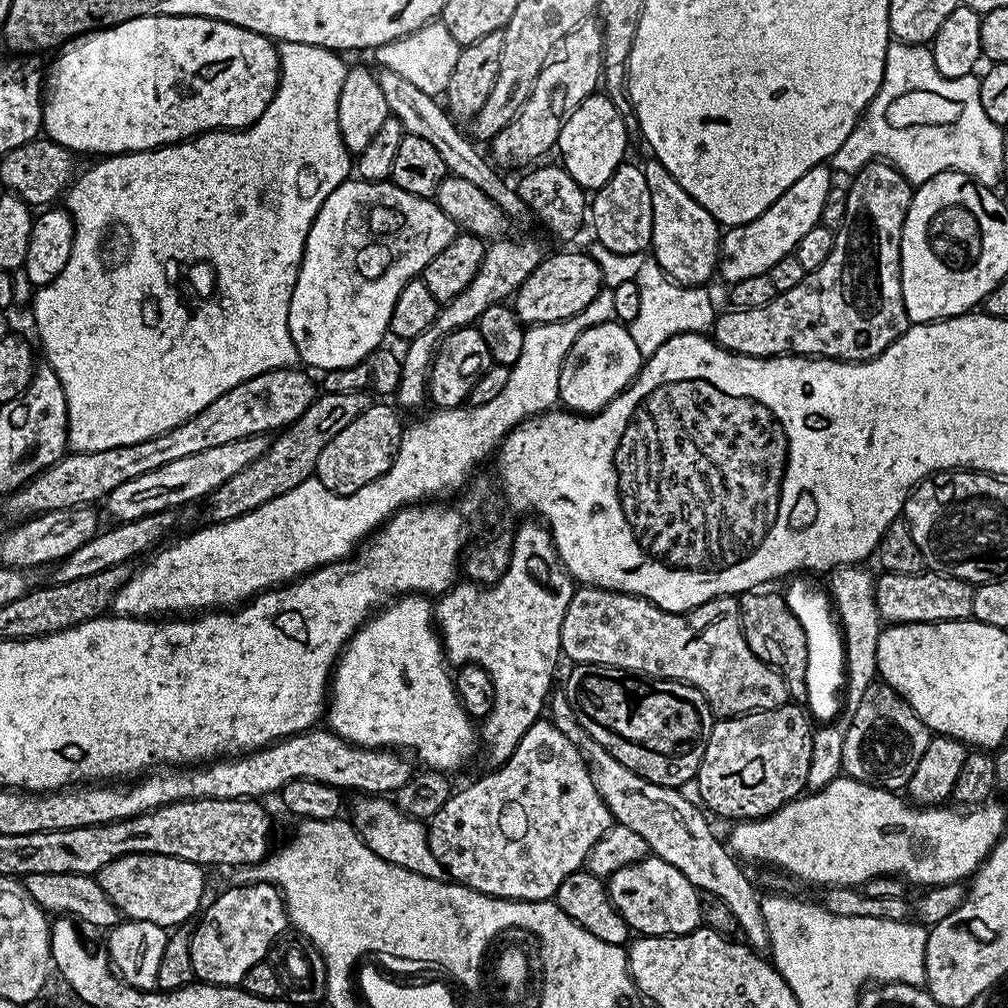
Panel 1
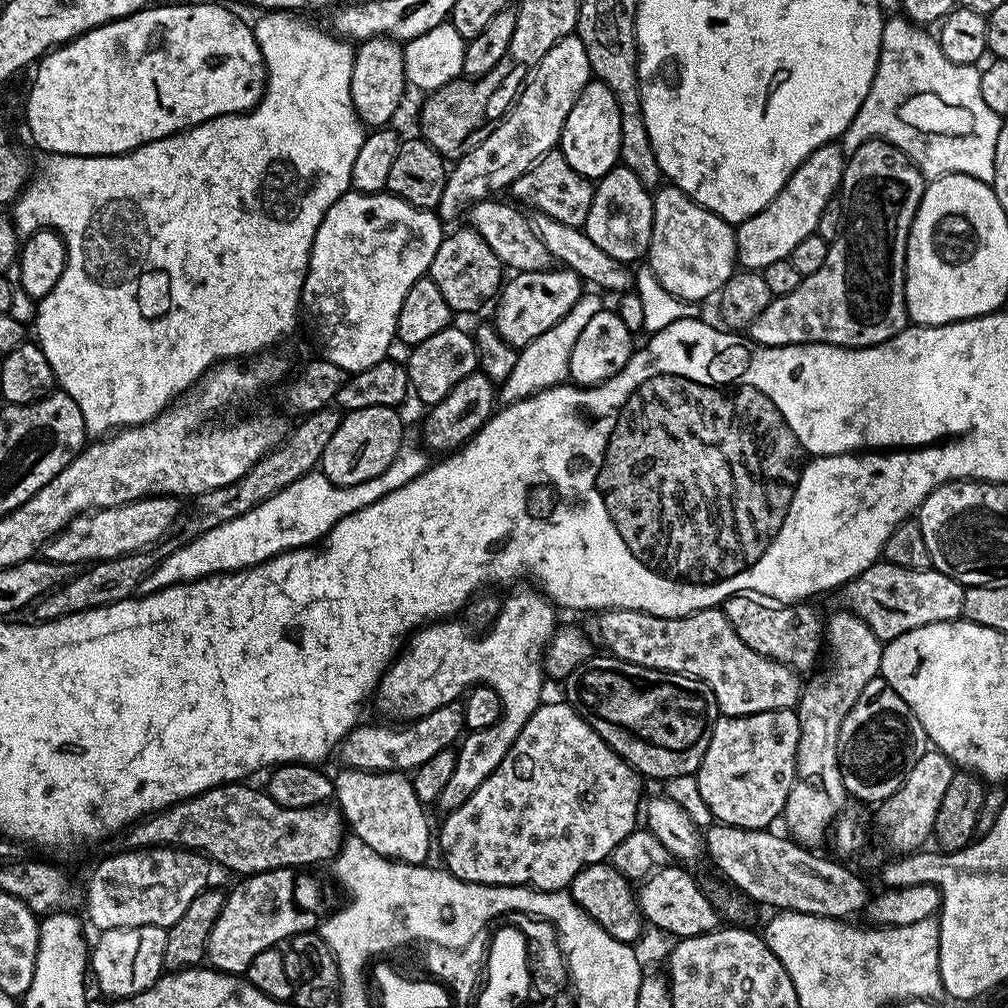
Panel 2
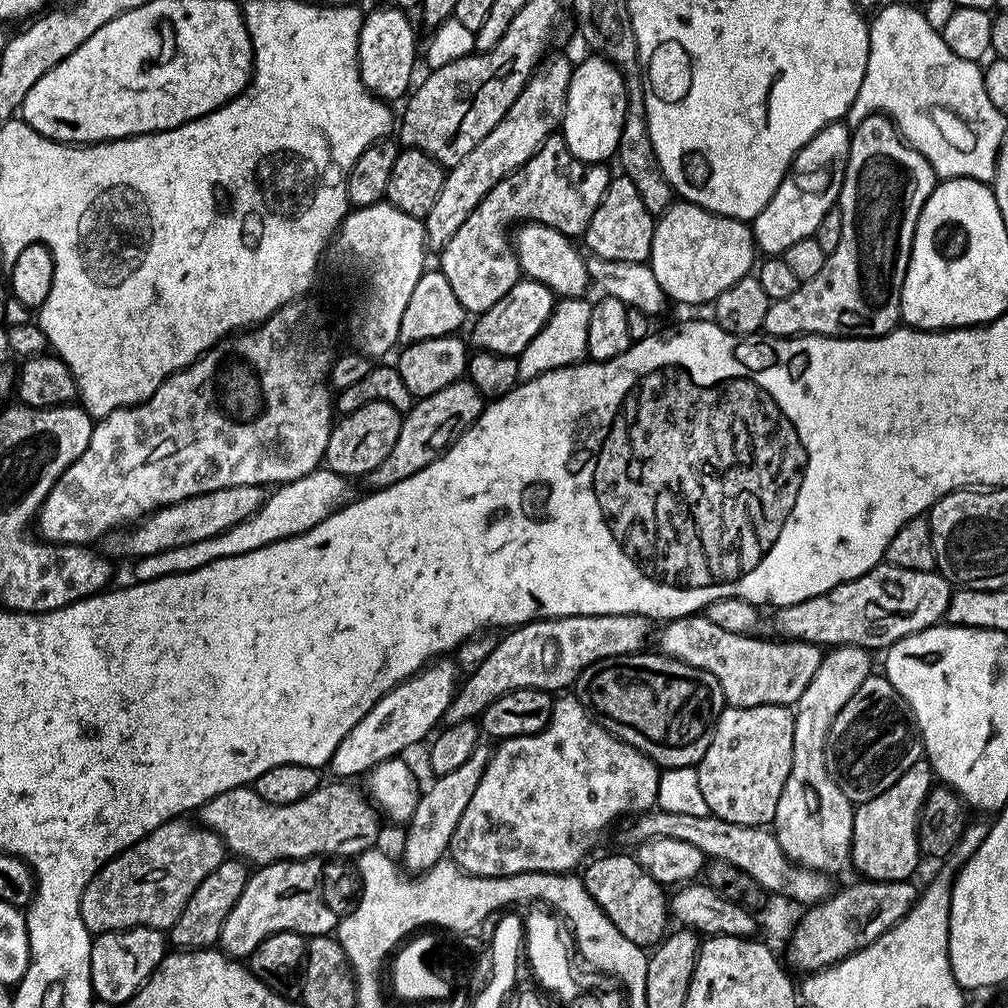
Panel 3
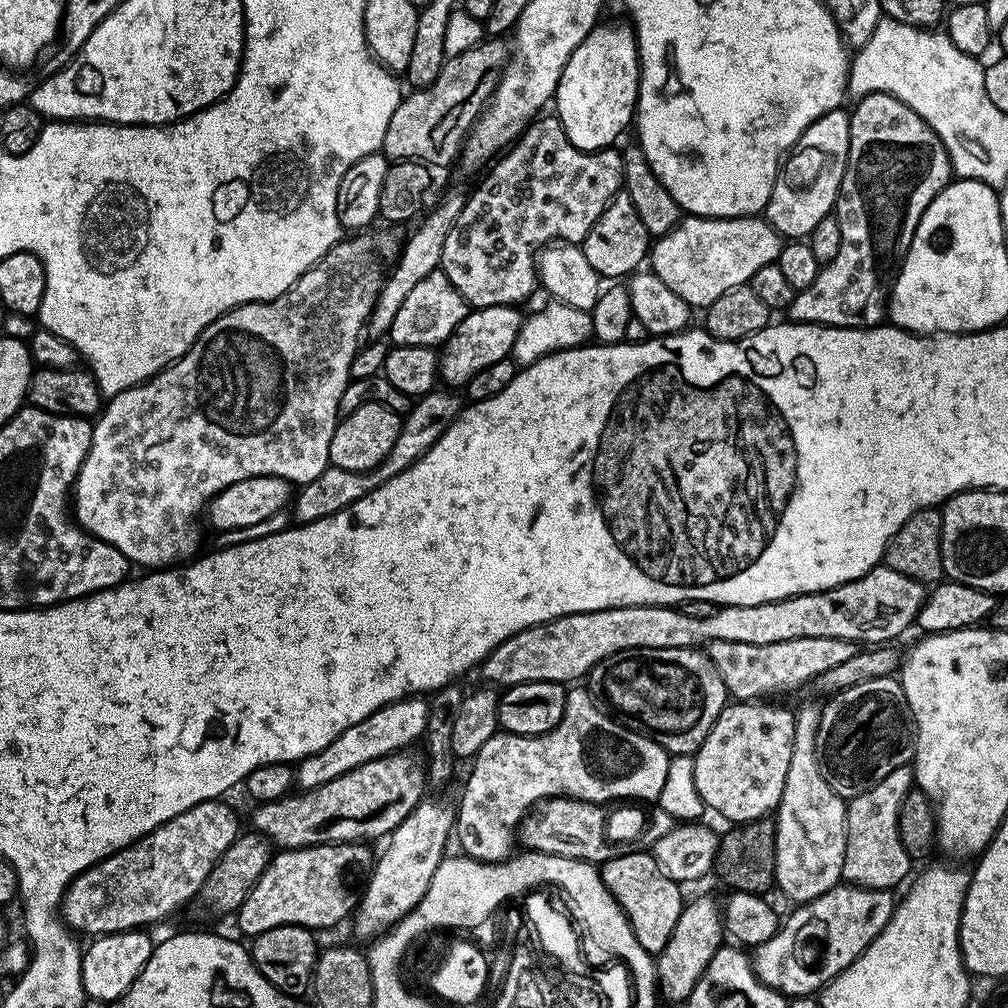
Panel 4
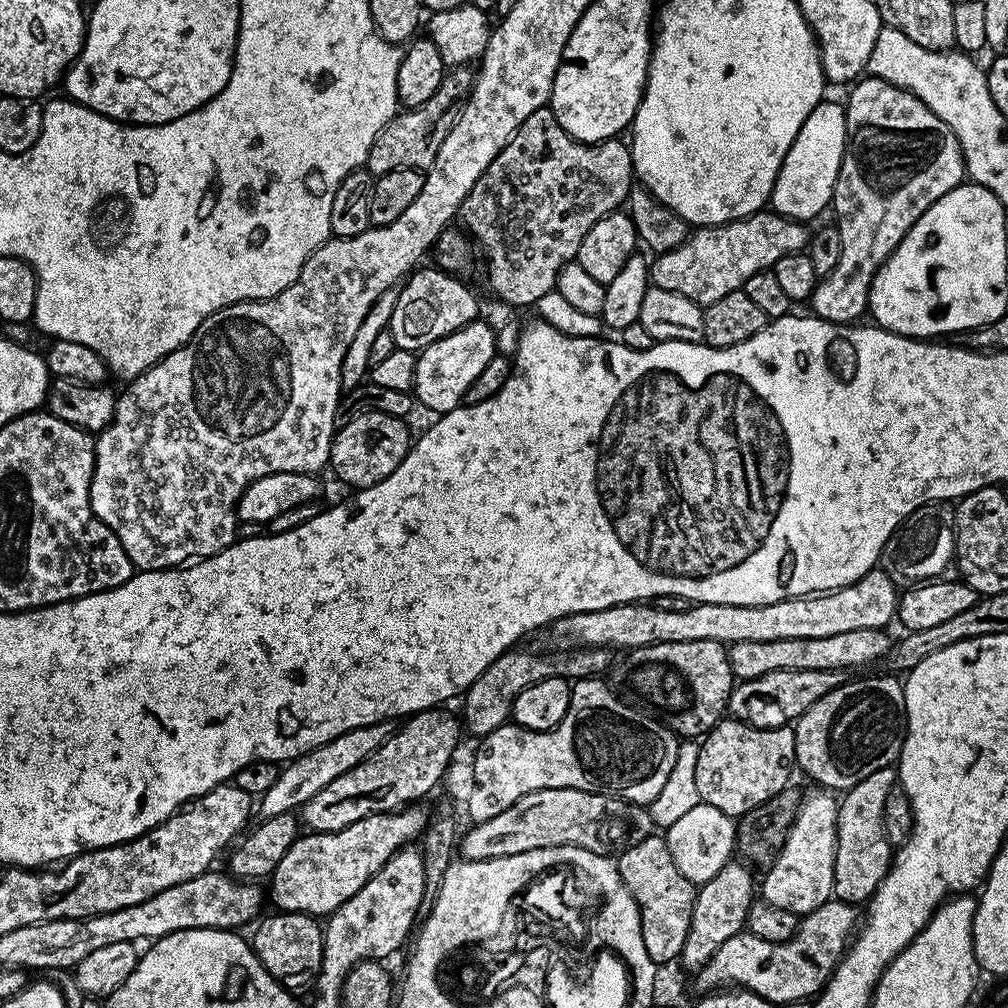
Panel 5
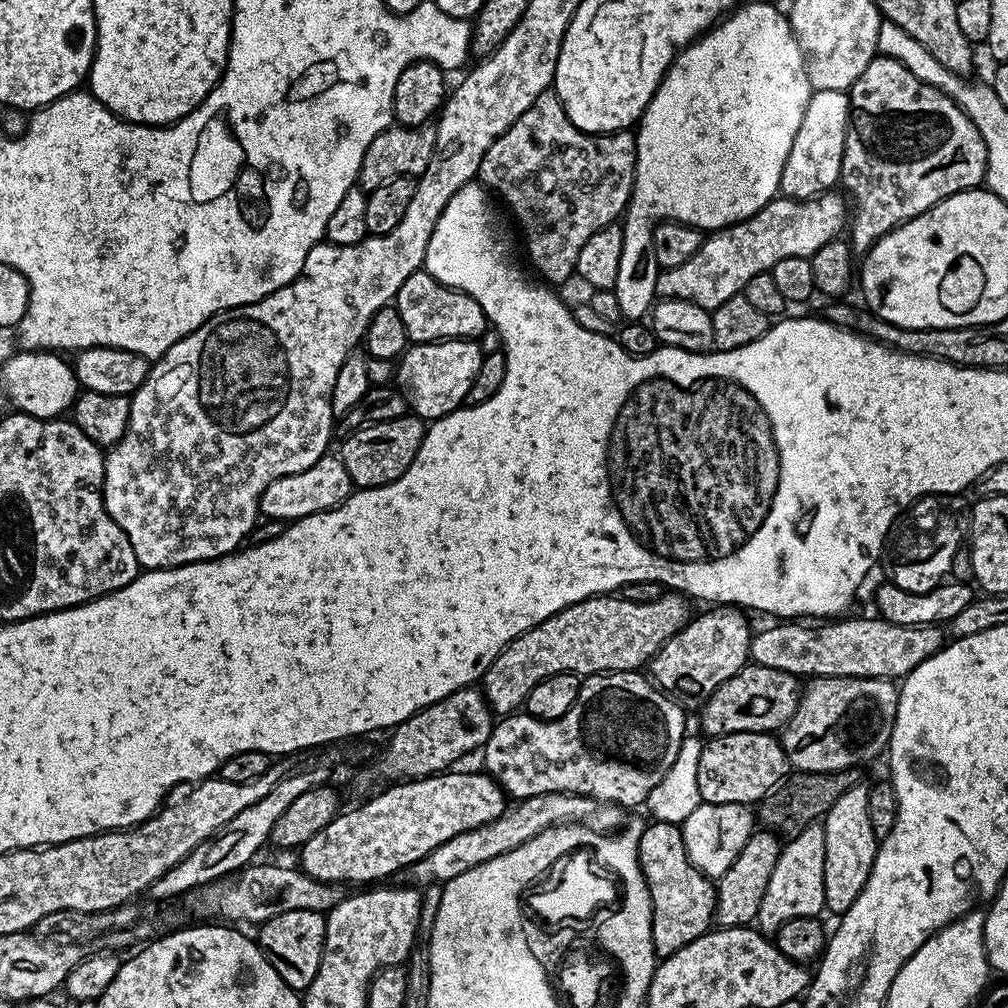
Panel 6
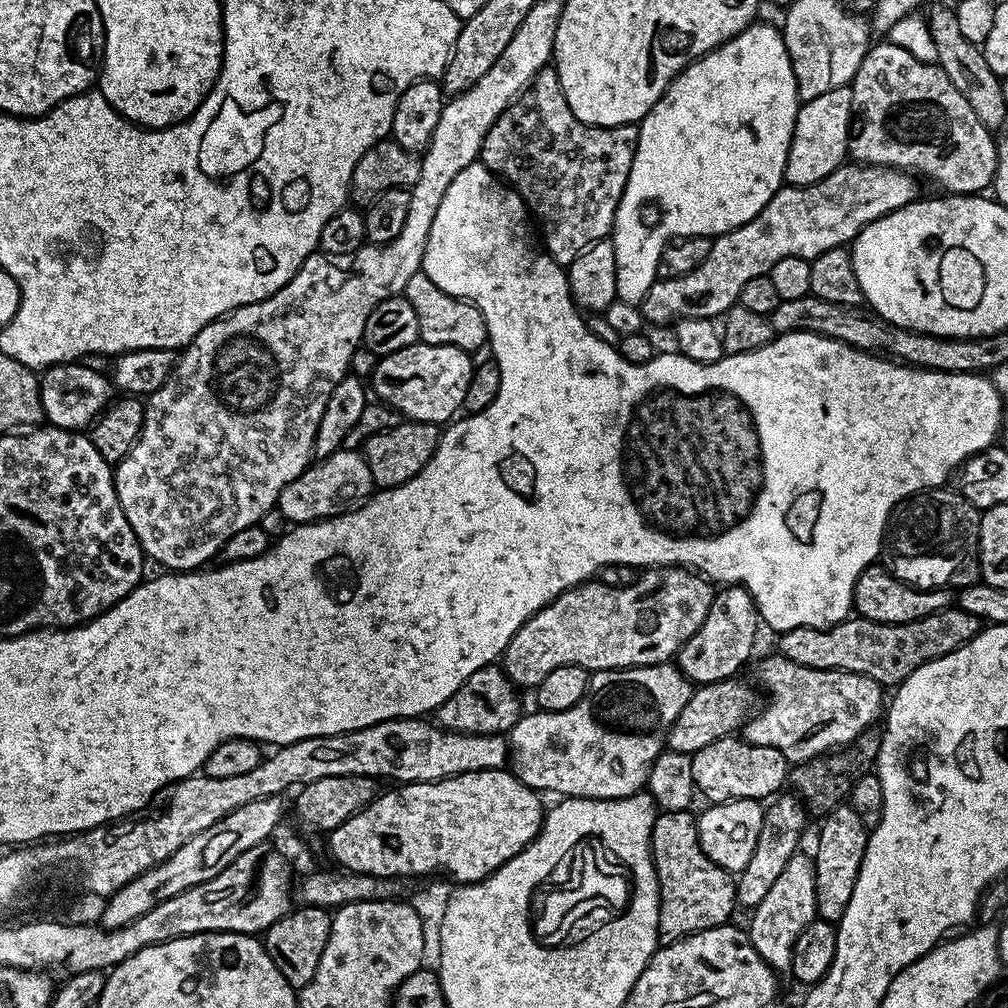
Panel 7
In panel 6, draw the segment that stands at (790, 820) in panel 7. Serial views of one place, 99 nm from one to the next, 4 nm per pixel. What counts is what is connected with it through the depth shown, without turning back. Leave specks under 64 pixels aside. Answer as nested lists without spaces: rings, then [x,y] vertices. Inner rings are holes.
[[[753,831],[746,846],[742,846],[738,858],[734,858],[730,870],[718,877],[714,920],[719,927],[742,928],[755,921],[762,906],[762,894],[766,894],[766,885],[770,883],[770,874],[774,874],[774,866],[778,866],[781,847],[781,837],[775,831]]]

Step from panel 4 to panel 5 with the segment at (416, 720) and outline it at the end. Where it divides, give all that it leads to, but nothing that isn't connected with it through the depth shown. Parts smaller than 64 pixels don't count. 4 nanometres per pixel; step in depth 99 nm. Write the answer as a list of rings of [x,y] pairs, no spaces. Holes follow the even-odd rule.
[[[388,722],[362,726],[346,734],[338,734],[338,738],[319,744],[314,750],[296,757],[295,760],[287,761],[280,769],[278,782],[274,782],[274,786],[270,786],[270,790],[266,790],[266,794],[259,797],[259,815],[266,817],[303,809],[306,801],[314,798],[314,794],[318,794],[322,786],[330,786],[330,782],[334,782],[338,774],[346,774],[346,770],[364,761],[366,757],[372,756],[381,745],[388,741],[393,731],[393,725]]]

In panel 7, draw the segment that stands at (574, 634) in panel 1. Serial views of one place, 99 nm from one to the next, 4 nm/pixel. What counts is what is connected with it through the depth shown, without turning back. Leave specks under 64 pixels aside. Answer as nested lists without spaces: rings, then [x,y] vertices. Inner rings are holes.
[[[955,606],[944,608],[941,612],[930,614],[926,618],[918,618],[914,622],[905,624],[879,624],[873,620],[863,618],[849,618],[841,624],[834,624],[830,628],[795,628],[789,632],[779,633],[779,655],[790,658],[790,662],[798,662],[802,666],[810,666],[818,670],[836,670],[838,672],[853,672],[869,676],[882,686],[899,686],[902,681],[914,674],[918,666],[931,660],[942,658],[964,644],[969,644],[978,635],[982,621],[974,614],[966,614],[966,610]]]

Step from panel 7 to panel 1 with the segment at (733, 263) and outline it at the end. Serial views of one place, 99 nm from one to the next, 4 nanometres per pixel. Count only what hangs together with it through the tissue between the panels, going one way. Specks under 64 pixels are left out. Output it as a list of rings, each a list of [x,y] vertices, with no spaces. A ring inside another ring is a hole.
[[[648,158],[642,164],[646,174],[646,186],[650,189],[650,206],[654,206],[654,230],[652,231],[651,259],[667,274],[668,279],[681,286],[704,286],[718,272],[720,258],[721,225],[658,162]]]

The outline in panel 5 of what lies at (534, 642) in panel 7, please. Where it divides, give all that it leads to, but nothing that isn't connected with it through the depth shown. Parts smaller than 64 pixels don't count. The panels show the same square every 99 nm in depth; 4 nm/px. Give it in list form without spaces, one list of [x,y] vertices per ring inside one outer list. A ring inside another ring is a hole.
[[[509,650],[503,652],[463,693],[464,716],[462,724],[475,738],[488,736],[502,725],[509,723],[514,698],[526,690],[526,686],[534,686],[547,676],[562,676],[565,678],[592,678],[597,674],[604,674],[608,668],[609,653],[604,650],[572,650],[567,654],[556,654],[560,656],[539,656],[536,652],[516,652],[520,650]]]

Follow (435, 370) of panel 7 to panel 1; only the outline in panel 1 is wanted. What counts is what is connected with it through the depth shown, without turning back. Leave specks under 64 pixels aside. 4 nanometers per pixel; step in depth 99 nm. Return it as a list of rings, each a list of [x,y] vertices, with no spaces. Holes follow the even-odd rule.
[[[556,252],[545,255],[544,259],[522,282],[514,297],[516,318],[525,326],[549,324],[578,314],[602,290],[600,268],[584,252]]]

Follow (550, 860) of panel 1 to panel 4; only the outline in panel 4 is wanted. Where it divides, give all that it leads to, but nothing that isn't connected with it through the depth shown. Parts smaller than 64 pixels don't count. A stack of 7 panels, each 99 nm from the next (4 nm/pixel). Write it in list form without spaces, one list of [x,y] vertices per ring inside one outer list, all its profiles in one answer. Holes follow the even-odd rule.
[[[580,686],[568,688],[566,710],[562,714],[562,722],[558,722],[554,730],[541,736],[519,736],[500,730],[488,739],[482,750],[476,752],[456,810],[454,840],[455,843],[460,843],[459,851],[463,855],[471,860],[484,860],[488,864],[507,860],[514,852],[512,840],[514,844],[514,833],[520,827],[520,819],[540,801],[555,796],[588,800],[592,804],[602,805],[607,805],[608,800],[659,801],[662,785],[666,783],[670,753],[651,735],[643,731],[635,732],[634,729],[611,720],[595,704],[597,701],[587,687],[576,687]]]

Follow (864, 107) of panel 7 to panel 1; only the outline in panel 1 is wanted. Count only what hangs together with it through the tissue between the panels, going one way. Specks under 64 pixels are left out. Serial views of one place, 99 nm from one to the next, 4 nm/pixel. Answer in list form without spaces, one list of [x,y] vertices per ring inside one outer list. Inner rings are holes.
[[[879,158],[873,159],[871,164],[860,169],[851,177],[851,180],[852,184],[847,185],[846,218],[844,225],[835,229],[836,241],[830,250],[830,258],[826,258],[826,262],[822,262],[822,266],[818,266],[818,270],[805,272],[802,282],[798,282],[798,286],[794,286],[794,290],[778,292],[769,304],[762,305],[760,308],[738,308],[727,310],[728,312],[721,311],[714,321],[714,339],[717,344],[721,344],[723,348],[728,348],[743,356],[823,356],[829,360],[869,360],[878,354],[882,354],[882,350],[886,350],[886,346],[894,343],[910,327],[906,306],[902,298],[902,282],[900,281],[900,239],[902,238],[902,226],[906,222],[908,207],[912,201],[913,185],[908,183],[907,178],[900,173],[895,164],[887,163]]]

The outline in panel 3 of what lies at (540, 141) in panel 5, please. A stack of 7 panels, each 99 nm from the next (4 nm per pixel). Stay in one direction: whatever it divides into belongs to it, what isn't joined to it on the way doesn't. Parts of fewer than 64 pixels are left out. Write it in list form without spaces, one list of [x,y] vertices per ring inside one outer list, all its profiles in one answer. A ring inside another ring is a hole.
[[[553,134],[546,138],[544,145],[523,168],[492,187],[490,194],[478,202],[470,218],[462,222],[454,238],[450,238],[439,253],[438,270],[446,282],[450,282],[465,313],[479,314],[490,310],[498,298],[506,298],[506,294],[510,294],[512,287],[522,279],[520,263],[510,239],[510,229],[517,222],[545,224],[569,238],[583,237],[590,226],[590,218],[594,218],[594,210],[598,210],[598,202],[602,202],[602,194],[606,194],[610,179],[610,172],[606,169],[604,164],[585,164],[582,160],[575,160],[563,135]]]

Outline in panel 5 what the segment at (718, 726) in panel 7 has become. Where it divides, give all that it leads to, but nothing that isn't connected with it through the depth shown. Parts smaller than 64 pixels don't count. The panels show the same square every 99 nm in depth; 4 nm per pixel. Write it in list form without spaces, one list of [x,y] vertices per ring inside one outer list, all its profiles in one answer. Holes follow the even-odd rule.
[[[774,670],[762,678],[739,681],[728,699],[727,715],[755,728],[783,728],[800,719],[818,698],[826,698],[830,690],[847,684],[849,673],[844,670]]]

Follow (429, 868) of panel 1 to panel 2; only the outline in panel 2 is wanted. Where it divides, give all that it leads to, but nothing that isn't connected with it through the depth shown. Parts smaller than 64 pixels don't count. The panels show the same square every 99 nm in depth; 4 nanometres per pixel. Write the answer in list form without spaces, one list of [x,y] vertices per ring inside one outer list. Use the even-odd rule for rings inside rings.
[[[343,767],[339,771],[333,775],[333,797],[355,839],[366,842],[380,856],[394,859],[399,863],[425,863],[429,859],[430,846],[432,844],[433,847],[434,838],[433,835],[432,838],[430,836],[427,809],[414,792],[411,777],[403,772],[360,771],[357,768]]]

